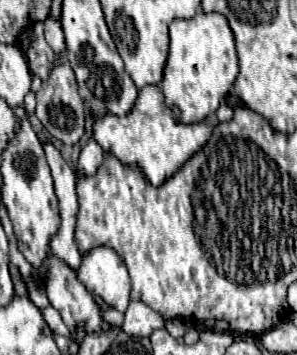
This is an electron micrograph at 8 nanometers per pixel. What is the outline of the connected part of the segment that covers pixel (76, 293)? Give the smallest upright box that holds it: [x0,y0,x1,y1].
[44,256,108,334]

